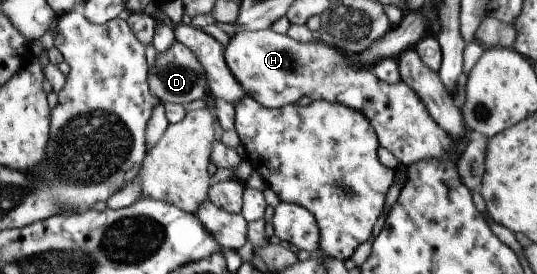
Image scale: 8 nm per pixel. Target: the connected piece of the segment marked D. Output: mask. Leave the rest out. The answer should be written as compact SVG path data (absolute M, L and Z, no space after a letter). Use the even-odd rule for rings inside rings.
M171 42L165 51L157 52L154 65L146 69L146 84L153 97L161 104L164 103L191 103L197 99L205 99L207 94L206 79L197 58L182 43Z

